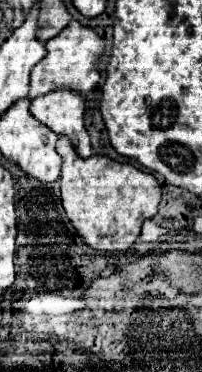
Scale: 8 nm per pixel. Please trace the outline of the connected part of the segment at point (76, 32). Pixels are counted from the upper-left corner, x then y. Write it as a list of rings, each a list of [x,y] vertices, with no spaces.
[[[72,20],[58,36],[46,42],[46,48],[48,48],[46,58],[42,58],[42,62],[38,62],[30,74],[30,96],[32,98],[42,96],[58,86],[70,86],[82,94],[86,94],[88,90],[96,86],[100,78],[98,60],[104,52],[104,38],[98,36],[90,26],[82,26],[78,20]]]

